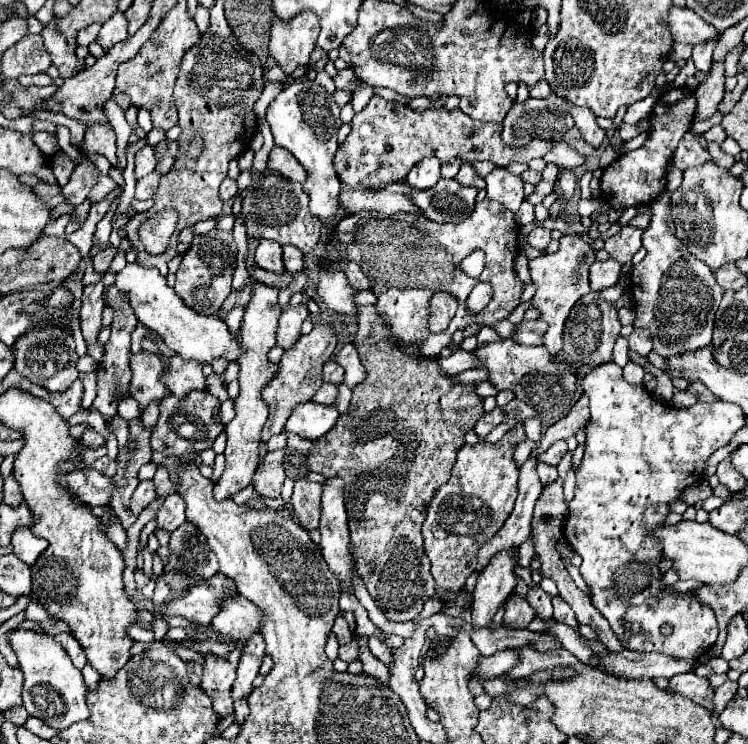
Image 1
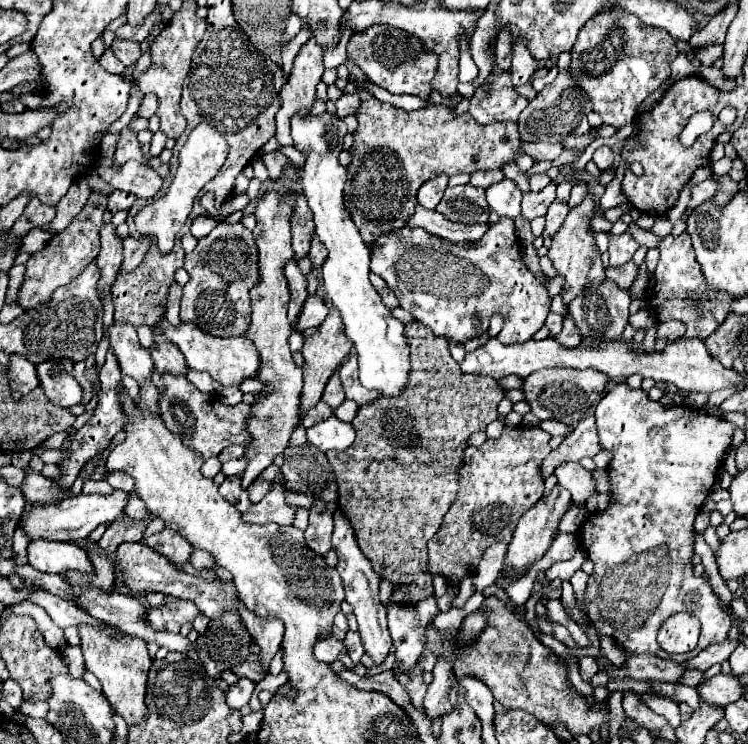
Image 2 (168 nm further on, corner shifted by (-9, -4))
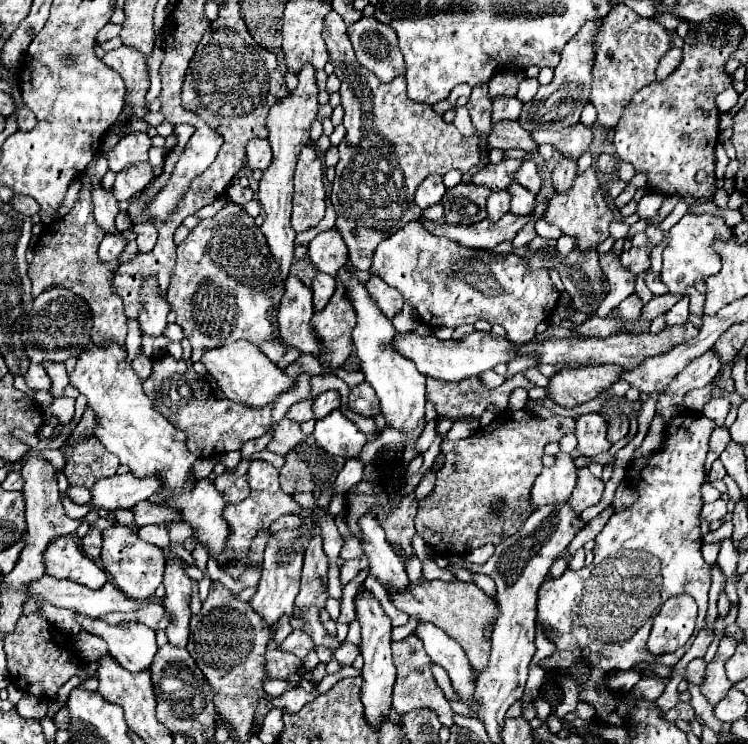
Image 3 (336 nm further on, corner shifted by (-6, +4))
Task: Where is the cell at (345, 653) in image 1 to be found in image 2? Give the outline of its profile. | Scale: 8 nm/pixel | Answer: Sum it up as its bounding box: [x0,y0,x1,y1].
[313,635,349,663]

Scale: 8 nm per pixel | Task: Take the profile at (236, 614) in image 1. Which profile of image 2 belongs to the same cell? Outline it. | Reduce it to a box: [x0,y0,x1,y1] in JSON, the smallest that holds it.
[117,543,241,619]

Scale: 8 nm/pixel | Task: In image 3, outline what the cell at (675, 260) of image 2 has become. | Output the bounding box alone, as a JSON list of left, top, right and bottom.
[662,213,732,295]

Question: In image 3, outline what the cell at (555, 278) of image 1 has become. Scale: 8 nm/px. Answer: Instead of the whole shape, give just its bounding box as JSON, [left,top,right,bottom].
[544,165,614,249]

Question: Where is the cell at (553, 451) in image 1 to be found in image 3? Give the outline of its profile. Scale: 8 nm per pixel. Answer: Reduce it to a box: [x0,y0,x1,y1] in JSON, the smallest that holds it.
[570,467,604,513]

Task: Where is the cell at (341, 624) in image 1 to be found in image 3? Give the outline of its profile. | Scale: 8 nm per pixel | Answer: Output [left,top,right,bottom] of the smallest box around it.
[334,641,360,667]

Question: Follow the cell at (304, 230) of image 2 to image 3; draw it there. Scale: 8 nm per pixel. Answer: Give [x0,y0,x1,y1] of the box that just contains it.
[292,147,326,233]

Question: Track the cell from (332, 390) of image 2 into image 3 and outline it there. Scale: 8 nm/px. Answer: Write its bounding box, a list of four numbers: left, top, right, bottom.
[312,391,340,419]

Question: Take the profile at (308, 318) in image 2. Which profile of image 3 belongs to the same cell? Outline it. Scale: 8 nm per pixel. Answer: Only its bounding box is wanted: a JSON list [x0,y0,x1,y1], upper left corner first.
[312,273,336,311]

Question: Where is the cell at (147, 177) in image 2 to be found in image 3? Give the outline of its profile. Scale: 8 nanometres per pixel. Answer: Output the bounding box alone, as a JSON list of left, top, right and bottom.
[112,163,152,201]

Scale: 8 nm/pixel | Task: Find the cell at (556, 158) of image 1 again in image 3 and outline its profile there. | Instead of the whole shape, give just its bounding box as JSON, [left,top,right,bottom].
[488,121,536,151]

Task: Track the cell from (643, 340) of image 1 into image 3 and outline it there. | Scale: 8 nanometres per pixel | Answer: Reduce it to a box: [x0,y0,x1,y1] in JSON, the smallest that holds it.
[666,297,688,327]

